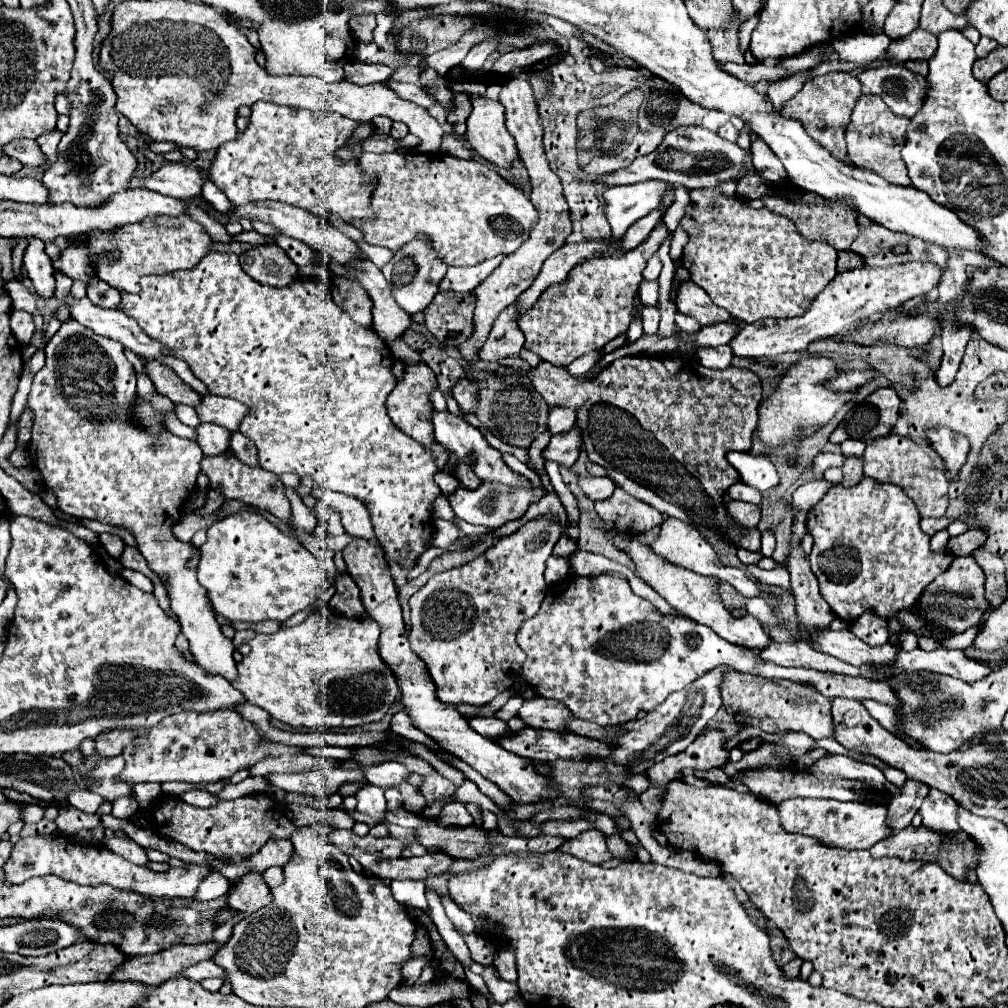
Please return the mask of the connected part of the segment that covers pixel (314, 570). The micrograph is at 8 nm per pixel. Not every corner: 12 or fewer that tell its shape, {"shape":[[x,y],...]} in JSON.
{"shape":[[255,512],[207,530],[197,580],[227,620],[287,620],[331,582]]}

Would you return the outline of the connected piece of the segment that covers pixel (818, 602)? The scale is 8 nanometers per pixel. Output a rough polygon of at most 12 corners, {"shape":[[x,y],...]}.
{"shape":[[793,512],[785,568],[799,624],[829,628],[827,602],[801,550],[805,514]]}

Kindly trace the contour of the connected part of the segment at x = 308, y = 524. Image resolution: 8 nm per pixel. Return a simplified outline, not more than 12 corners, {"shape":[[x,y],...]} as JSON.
{"shape":[[285,488],[293,526],[313,532],[317,518],[295,488]]}

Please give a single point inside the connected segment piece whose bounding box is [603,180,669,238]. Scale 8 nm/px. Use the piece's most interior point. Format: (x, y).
(624, 205)

